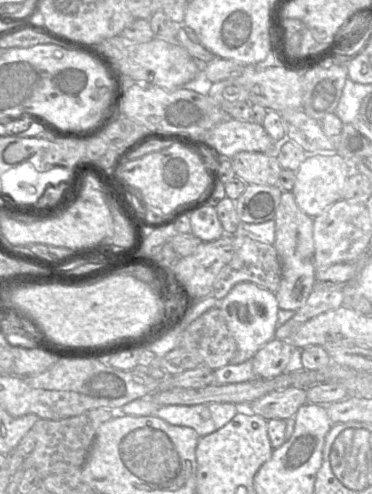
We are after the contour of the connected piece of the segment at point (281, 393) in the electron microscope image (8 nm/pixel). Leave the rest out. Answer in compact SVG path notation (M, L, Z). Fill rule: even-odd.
M288 387L270 392L248 404L237 405L237 413L257 415L267 422L273 419L286 420L307 403L307 389Z

